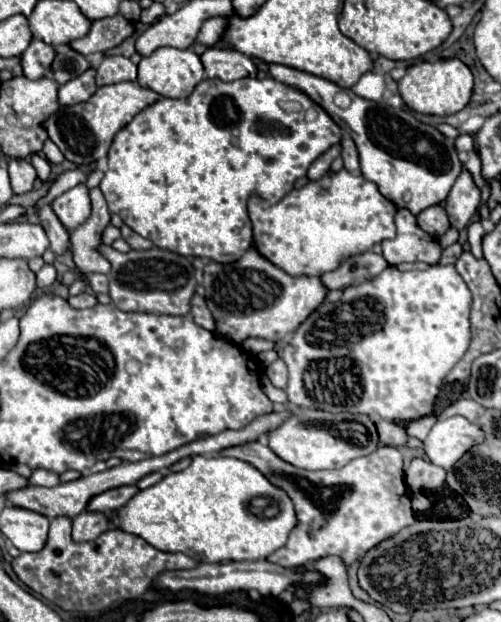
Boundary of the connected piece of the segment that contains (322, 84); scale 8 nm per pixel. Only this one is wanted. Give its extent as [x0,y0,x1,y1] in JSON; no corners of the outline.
[268,64,464,216]

